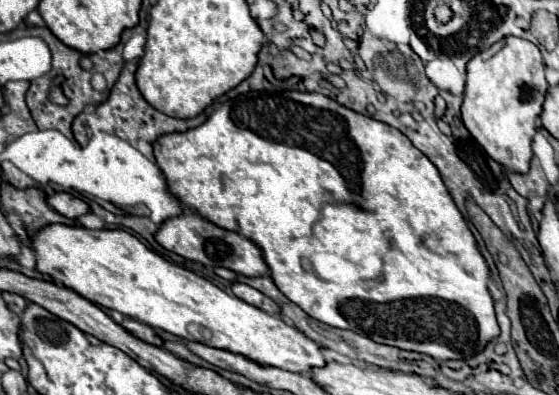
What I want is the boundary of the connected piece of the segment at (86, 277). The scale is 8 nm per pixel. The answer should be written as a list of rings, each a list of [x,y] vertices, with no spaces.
[[[55,223],[27,237],[27,245],[35,255],[35,269],[39,273],[49,275],[53,281],[95,305],[115,309],[125,317],[187,341],[243,353],[261,365],[273,365],[293,373],[309,373],[311,367],[325,365],[321,347],[299,329],[221,291],[193,271],[165,261],[129,231]]]

